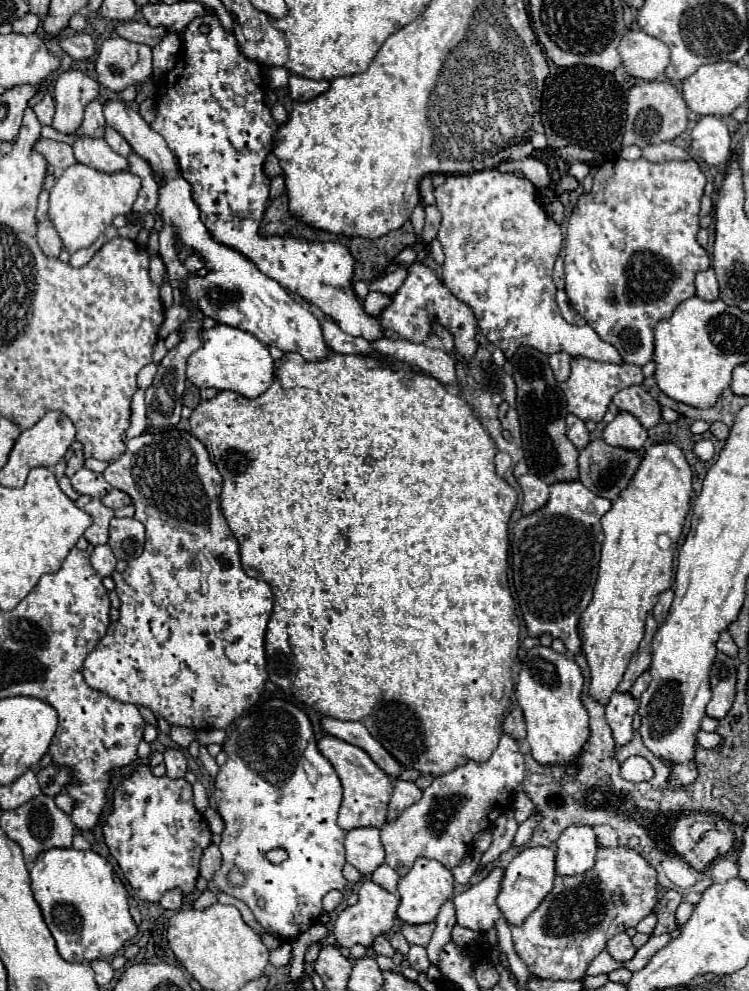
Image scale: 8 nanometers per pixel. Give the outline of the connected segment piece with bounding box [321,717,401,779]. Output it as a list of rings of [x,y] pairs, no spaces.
[[[333,717],[321,719],[323,733],[337,737],[341,741],[347,741],[359,749],[363,749],[391,779],[397,779],[401,773],[401,765],[367,733],[365,725],[359,721],[339,721]]]

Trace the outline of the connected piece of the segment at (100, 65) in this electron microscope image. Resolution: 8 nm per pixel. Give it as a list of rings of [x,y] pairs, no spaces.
[[[123,37],[107,39],[99,47],[95,69],[99,83],[115,93],[129,85],[143,85],[153,73],[151,47],[127,41]]]

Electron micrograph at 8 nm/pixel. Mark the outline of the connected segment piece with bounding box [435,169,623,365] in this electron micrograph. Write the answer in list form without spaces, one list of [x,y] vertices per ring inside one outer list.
[[[483,169],[483,171],[475,171],[475,173],[471,173],[471,175],[449,175],[449,177],[445,179],[445,183],[435,189],[435,199],[437,199],[437,209],[439,209],[441,215],[443,215],[443,221],[441,221],[441,227],[439,227],[439,233],[437,233],[437,239],[441,241],[443,251],[445,251],[445,263],[443,263],[443,271],[441,271],[443,285],[445,285],[451,293],[455,293],[459,299],[467,301],[467,303],[473,307],[475,317],[477,317],[477,321],[479,321],[479,331],[481,331],[495,347],[499,347],[499,349],[505,353],[507,359],[515,353],[515,349],[517,349],[519,345],[531,345],[531,347],[535,347],[535,349],[539,349],[541,353],[547,353],[547,355],[565,351],[565,353],[571,353],[573,357],[587,357],[587,359],[595,359],[595,361],[611,361],[611,363],[615,363],[615,365],[623,365],[623,357],[619,355],[619,351],[617,351],[611,343],[605,343],[603,339],[599,339],[599,335],[597,335],[589,325],[583,325],[583,327],[571,325],[571,323],[567,323],[567,321],[561,317],[559,307],[557,307],[557,303],[555,303],[555,291],[557,291],[557,289],[555,289],[555,285],[553,285],[553,281],[551,281],[551,275],[553,275],[553,263],[555,263],[555,259],[557,259],[557,255],[561,253],[561,247],[563,247],[563,231],[561,231],[561,227],[559,227],[551,217],[547,217],[547,213],[545,213],[545,211],[541,209],[541,205],[537,203],[537,199],[535,199],[535,185],[533,185],[529,179],[519,177],[519,175],[515,175],[515,173],[501,173],[499,169]]]

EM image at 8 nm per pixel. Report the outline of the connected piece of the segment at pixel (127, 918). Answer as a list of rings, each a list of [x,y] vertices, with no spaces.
[[[71,847],[43,851],[31,867],[31,887],[35,893],[35,901],[43,911],[43,919],[55,937],[59,955],[65,961],[89,963],[93,959],[111,957],[137,935],[137,925],[129,913],[127,889],[119,877],[113,877],[113,865],[95,851],[77,851]]]

